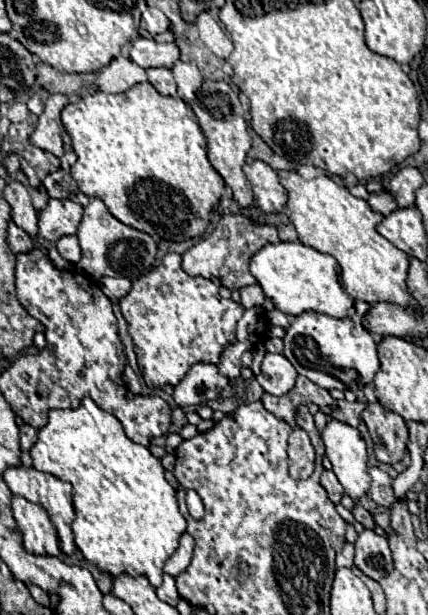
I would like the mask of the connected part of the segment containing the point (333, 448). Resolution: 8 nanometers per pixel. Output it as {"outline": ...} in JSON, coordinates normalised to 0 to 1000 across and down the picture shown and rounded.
{"outline":[[[769,683],[750,709],[759,719],[759,738],[806,800],[825,813],[853,807],[867,777],[857,771],[857,728],[839,699],[806,686]]]}

